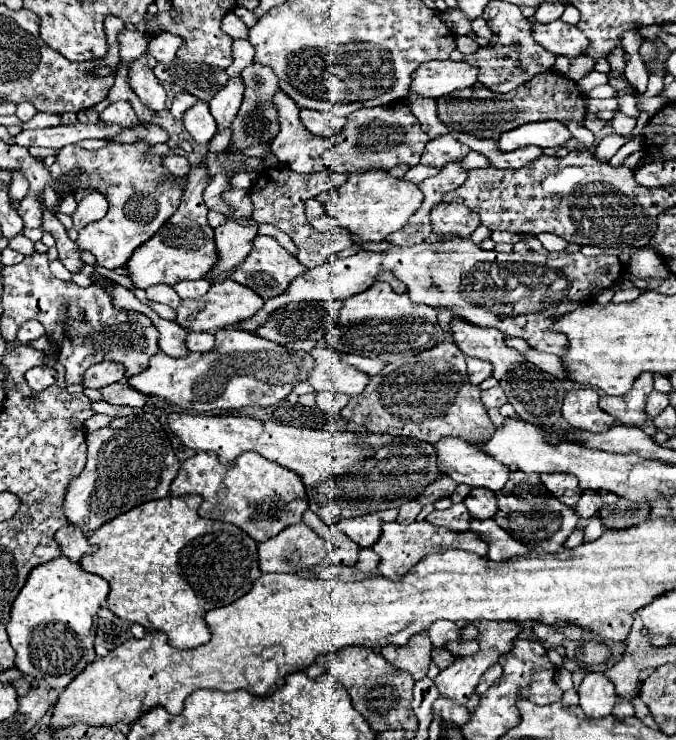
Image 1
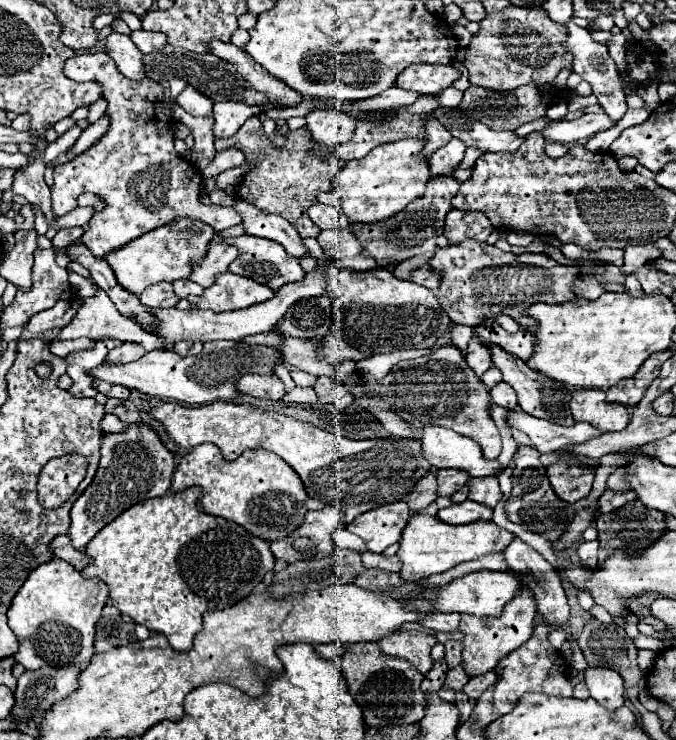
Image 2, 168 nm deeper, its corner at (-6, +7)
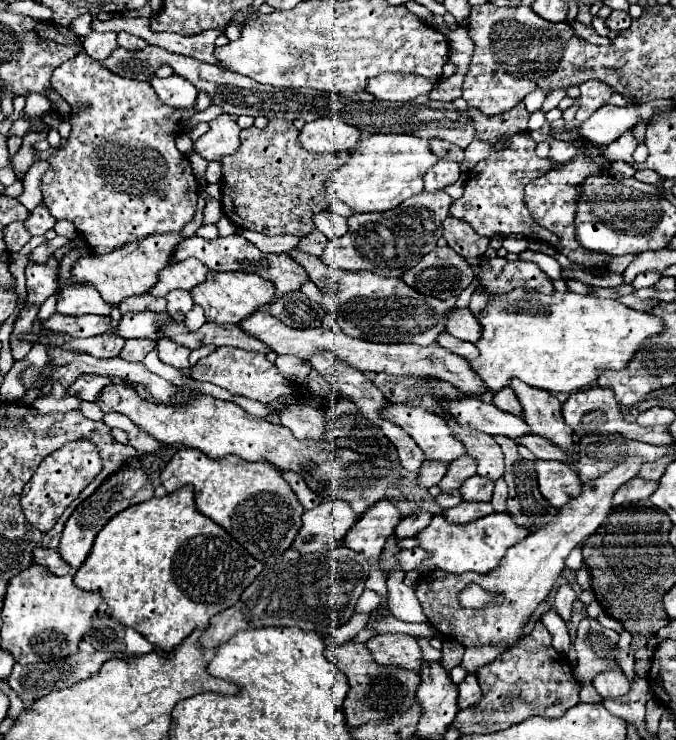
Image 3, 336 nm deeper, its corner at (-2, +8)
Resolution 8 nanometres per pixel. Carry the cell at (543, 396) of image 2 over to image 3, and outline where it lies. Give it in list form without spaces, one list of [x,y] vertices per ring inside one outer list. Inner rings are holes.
[[[514,379],[510,387],[514,389],[524,407],[524,421],[528,423],[530,433],[544,437],[550,443],[562,447],[566,453],[570,453],[574,447],[574,439],[570,427],[562,423],[562,405],[556,399],[556,395],[528,387],[526,383],[518,383],[518,379]]]

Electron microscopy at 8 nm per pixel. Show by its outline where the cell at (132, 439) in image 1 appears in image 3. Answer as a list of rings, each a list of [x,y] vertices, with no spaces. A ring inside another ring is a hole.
[[[132,463],[130,467],[126,467],[126,469],[118,471],[116,475],[112,475],[92,497],[88,497],[86,501],[82,501],[74,509],[72,517],[66,521],[66,527],[64,527],[62,539],[60,539],[60,547],[58,547],[60,557],[76,571],[86,561],[86,557],[90,555],[92,545],[94,545],[94,539],[100,533],[100,529],[114,515],[118,515],[120,511],[124,511],[126,507],[136,505],[136,503],[142,503],[142,501],[148,501],[152,495],[154,495],[154,487],[148,481],[148,477],[146,477],[144,469],[140,467],[140,463]]]

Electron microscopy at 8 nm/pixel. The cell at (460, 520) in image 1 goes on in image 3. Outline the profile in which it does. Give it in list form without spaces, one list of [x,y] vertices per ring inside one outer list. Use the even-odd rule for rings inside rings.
[[[462,501],[460,505],[452,507],[450,511],[444,511],[444,515],[446,515],[446,519],[450,519],[450,523],[472,523],[490,513],[494,513],[492,503],[468,503],[468,501]]]

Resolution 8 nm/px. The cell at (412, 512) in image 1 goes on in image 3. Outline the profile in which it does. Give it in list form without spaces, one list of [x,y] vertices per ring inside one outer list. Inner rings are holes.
[[[426,461],[426,463],[422,465],[422,471],[418,473],[420,485],[426,487],[426,489],[438,485],[440,479],[446,475],[448,465],[450,465],[450,463],[442,463],[442,461]]]

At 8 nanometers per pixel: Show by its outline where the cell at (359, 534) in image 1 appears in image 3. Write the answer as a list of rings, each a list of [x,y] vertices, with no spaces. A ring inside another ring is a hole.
[[[378,501],[374,503],[362,519],[348,531],[344,537],[344,545],[352,551],[364,553],[366,559],[380,557],[382,547],[390,533],[400,523],[400,511],[392,501]]]

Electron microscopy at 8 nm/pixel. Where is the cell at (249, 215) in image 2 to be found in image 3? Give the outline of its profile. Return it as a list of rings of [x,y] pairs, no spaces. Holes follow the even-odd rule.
[[[296,249],[290,253],[310,275],[316,287],[324,293],[328,311],[336,315],[340,329],[358,339],[370,339],[374,343],[416,343],[432,345],[434,339],[442,333],[442,315],[454,307],[456,299],[440,301],[426,295],[418,295],[398,277],[384,277],[370,271],[340,271],[328,269],[314,255],[302,255]]]

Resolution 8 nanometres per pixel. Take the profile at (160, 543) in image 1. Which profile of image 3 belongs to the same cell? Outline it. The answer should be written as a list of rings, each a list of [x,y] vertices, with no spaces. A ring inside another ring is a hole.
[[[184,485],[164,497],[152,497],[140,505],[132,505],[110,519],[110,523],[106,523],[98,533],[90,559],[86,559],[86,565],[82,565],[74,575],[76,587],[100,593],[112,617],[138,631],[164,653],[170,653],[194,629],[206,629],[210,617],[232,607],[240,599],[242,591],[264,569],[264,563],[250,557],[238,541],[194,507],[194,493],[188,487],[192,485]]]

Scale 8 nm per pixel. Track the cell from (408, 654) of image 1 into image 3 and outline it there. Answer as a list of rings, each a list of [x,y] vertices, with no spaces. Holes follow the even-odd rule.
[[[376,635],[366,641],[372,657],[380,665],[402,667],[408,671],[418,671],[422,663],[422,651],[414,637],[410,635]]]

